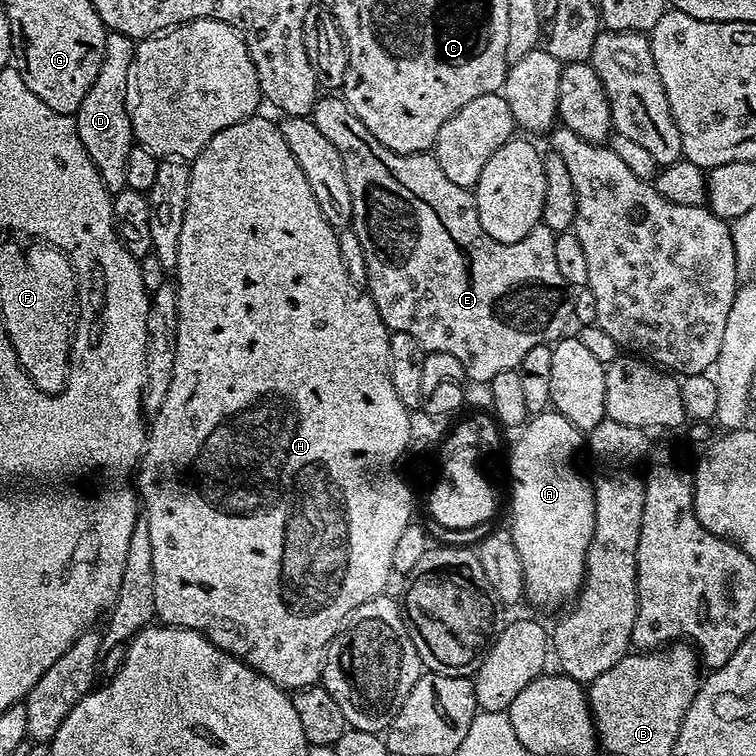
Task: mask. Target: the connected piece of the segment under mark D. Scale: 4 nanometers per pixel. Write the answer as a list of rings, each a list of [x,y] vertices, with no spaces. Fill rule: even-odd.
[[[109,31],[102,58],[102,70],[98,70],[94,86],[90,86],[86,98],[82,98],[82,106],[78,106],[74,113],[78,138],[82,138],[86,154],[90,154],[102,182],[113,194],[126,187],[126,158],[130,158],[130,150],[134,143],[129,100],[130,77],[136,62],[136,46],[137,41],[130,39],[126,34]]]

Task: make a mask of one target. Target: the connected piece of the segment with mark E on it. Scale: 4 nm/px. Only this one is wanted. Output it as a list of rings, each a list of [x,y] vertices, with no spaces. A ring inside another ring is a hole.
[[[324,94],[317,99],[314,110],[312,111],[311,120],[314,126],[318,126],[318,130],[322,130],[323,136],[338,149],[338,154],[342,154],[342,167],[346,169],[346,183],[350,185],[350,202],[354,206],[354,214],[352,215],[352,223],[350,225],[352,231],[356,232],[358,241],[362,244],[362,252],[365,254],[366,270],[368,271],[368,282],[366,291],[372,297],[374,306],[378,310],[378,314],[382,318],[382,322],[388,328],[389,333],[401,332],[402,334],[410,334],[410,338],[414,338],[424,348],[425,353],[441,352],[442,354],[451,354],[452,357],[458,358],[458,362],[462,362],[462,370],[465,377],[469,381],[478,384],[487,384],[494,378],[494,374],[502,374],[502,370],[510,370],[511,368],[519,369],[522,358],[526,358],[526,353],[534,346],[542,346],[543,344],[552,344],[561,339],[565,335],[564,332],[568,328],[568,324],[573,323],[573,314],[575,306],[573,285],[566,282],[566,278],[562,278],[562,274],[558,271],[558,261],[554,259],[554,242],[556,241],[556,233],[550,230],[550,226],[546,226],[543,222],[536,224],[534,230],[530,230],[530,234],[526,234],[526,238],[522,238],[518,242],[510,242],[503,244],[494,238],[490,238],[490,234],[486,234],[486,230],[482,230],[482,222],[478,222],[478,206],[476,205],[475,195],[469,189],[458,186],[458,182],[450,182],[450,178],[446,178],[446,174],[442,174],[442,166],[438,166],[435,155],[419,152],[418,154],[398,154],[394,150],[390,150],[390,146],[382,146],[382,142],[378,142],[378,138],[374,138],[374,134],[370,134],[370,130],[366,130],[366,126],[362,126],[362,118],[358,118],[358,114],[354,114],[354,110],[350,110],[348,101],[336,94]]]

